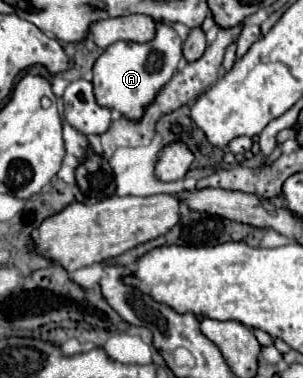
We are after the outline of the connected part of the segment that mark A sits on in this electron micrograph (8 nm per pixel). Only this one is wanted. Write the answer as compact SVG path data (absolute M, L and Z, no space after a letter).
M155 20L155 38L149 42L115 42L93 66L93 88L99 104L119 110L131 120L139 120L143 108L155 98L155 92L171 80L181 58L181 38L175 28L163 20Z

